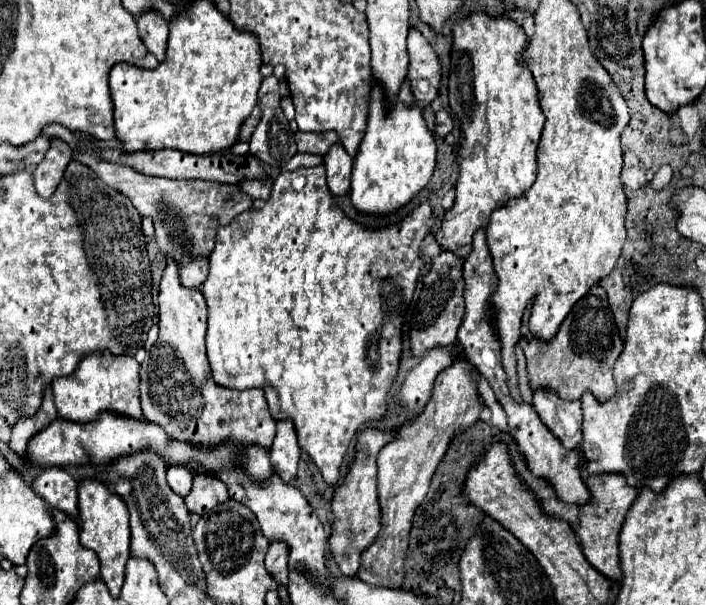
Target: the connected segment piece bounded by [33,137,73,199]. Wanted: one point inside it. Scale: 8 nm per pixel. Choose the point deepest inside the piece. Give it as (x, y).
(48, 173)

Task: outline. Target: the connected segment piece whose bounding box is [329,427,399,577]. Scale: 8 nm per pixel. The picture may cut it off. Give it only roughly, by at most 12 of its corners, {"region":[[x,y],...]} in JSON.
{"region":[[399,429],[361,431],[331,501],[329,547],[347,577],[381,529],[377,455]]}

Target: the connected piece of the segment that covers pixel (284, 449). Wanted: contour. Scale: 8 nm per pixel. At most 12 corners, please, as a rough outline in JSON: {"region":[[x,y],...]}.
{"region":[[277,421],[271,463],[285,483],[295,481],[301,449],[293,421]]}

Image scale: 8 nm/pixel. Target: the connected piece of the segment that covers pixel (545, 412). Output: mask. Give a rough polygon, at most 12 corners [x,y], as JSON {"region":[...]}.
{"region":[[533,391],[541,421],[567,449],[581,445],[581,403]]}

